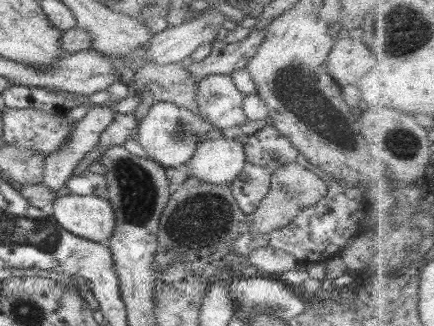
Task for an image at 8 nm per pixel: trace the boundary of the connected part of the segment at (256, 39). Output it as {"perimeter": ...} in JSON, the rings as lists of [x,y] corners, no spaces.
{"perimeter":[[[266,28],[252,29],[250,35],[239,42],[214,42],[210,55],[201,62],[192,62],[186,69],[197,82],[207,75],[226,75],[244,69],[263,44],[266,34]]]}

